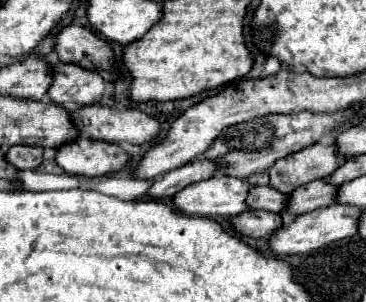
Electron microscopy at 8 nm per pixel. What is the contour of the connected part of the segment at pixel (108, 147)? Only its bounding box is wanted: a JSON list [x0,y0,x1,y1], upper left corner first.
[55,137,131,177]

